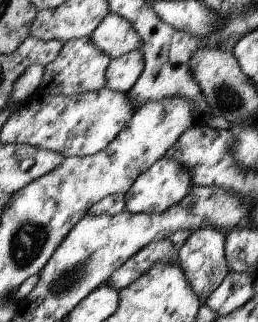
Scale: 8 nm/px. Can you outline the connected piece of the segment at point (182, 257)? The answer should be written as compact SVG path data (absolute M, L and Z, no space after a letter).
M203 227L202 229L192 229L191 237L185 241L178 250L177 264L183 269L187 280L190 282L193 292L205 303L208 296L218 289L223 279L230 273L227 266L224 244L226 234L218 227Z

